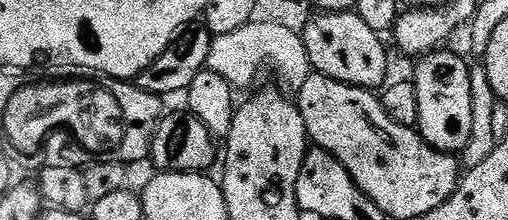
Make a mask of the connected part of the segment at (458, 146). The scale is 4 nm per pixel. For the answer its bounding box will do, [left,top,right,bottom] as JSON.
[414,50,473,154]

